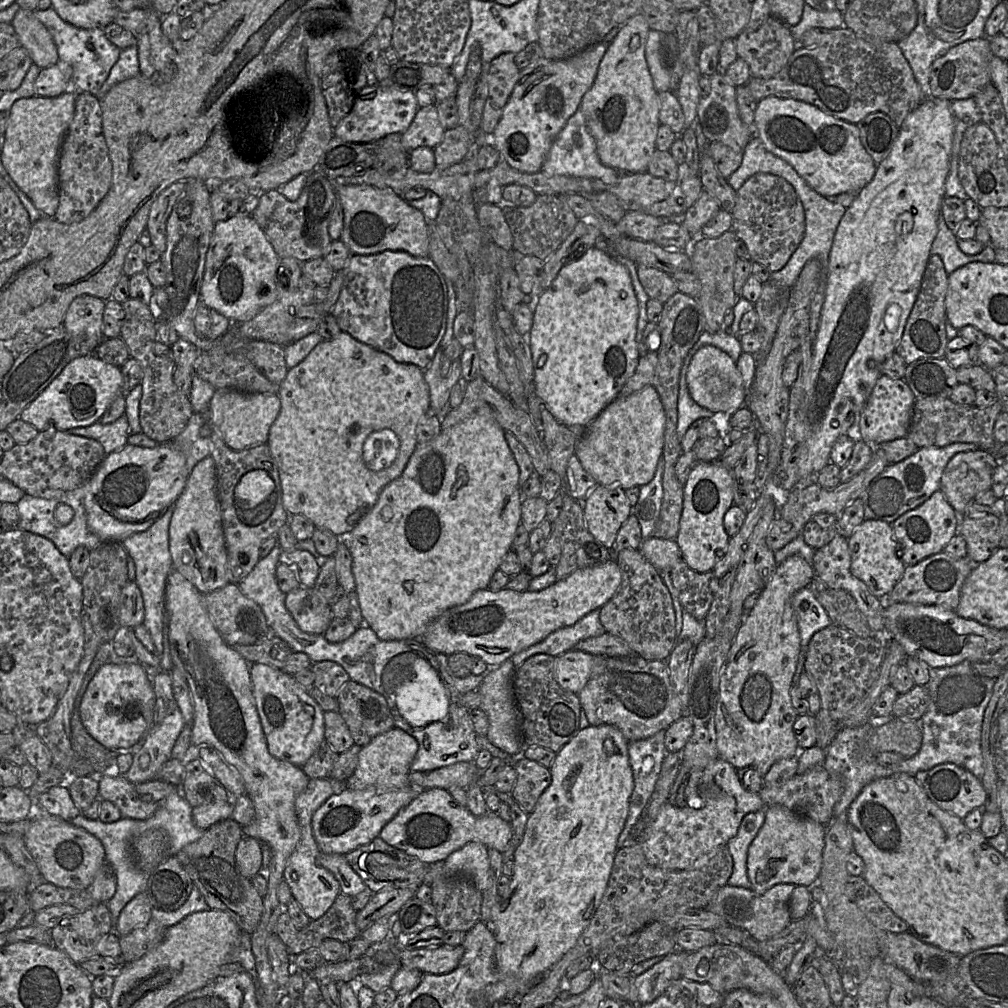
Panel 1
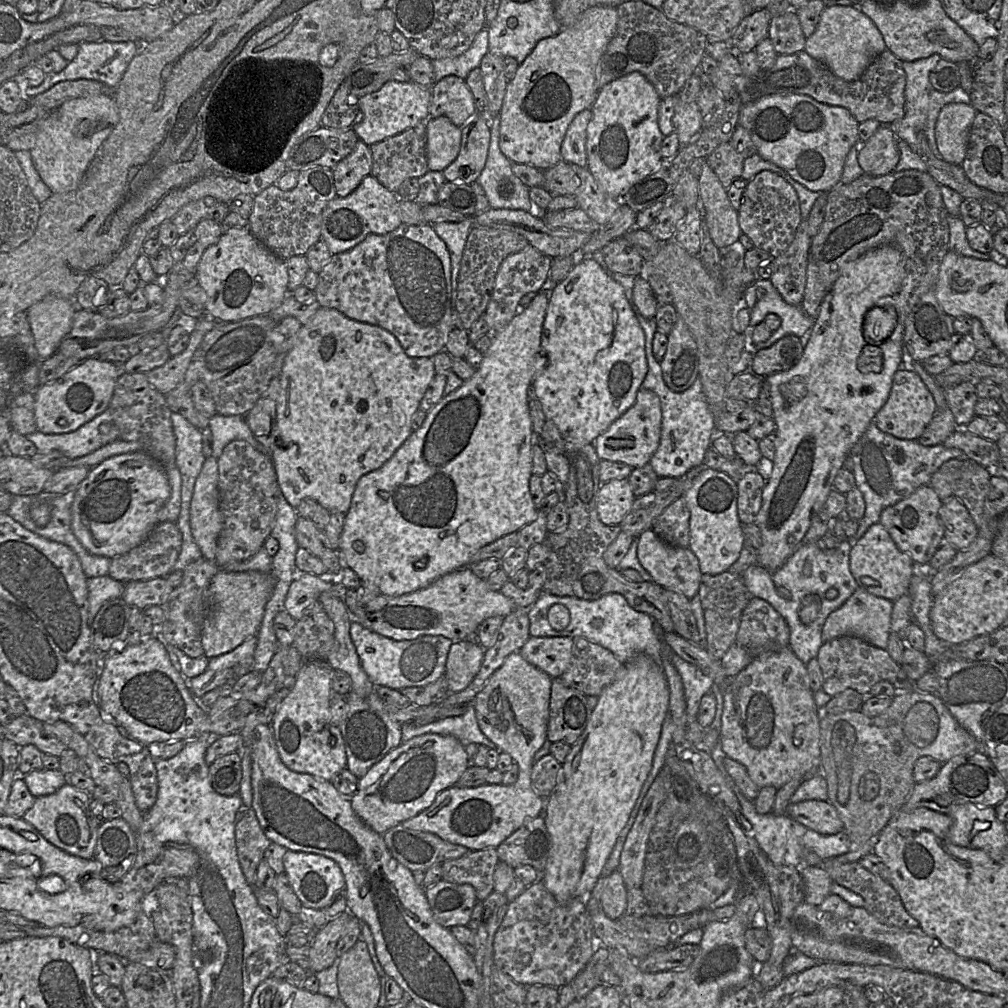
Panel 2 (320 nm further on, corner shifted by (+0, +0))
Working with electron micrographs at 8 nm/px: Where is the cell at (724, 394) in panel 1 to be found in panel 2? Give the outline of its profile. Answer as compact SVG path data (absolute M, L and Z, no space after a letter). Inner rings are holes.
M883 245L873 250L870 250L861 257L859 257L858 259L847 263L844 266L841 275L835 281L832 288L827 292L820 305L819 312L815 318L814 325L810 331L809 338L807 339L807 342L803 349L803 354L798 363L788 371L779 372L770 375L764 379L765 383L768 386L769 396L773 408L773 419L776 423L776 430L774 432L776 453L773 459L771 473L762 491L762 505L757 515L755 523L760 529L762 540L757 556L757 564L771 573L774 573L779 568L781 568L785 564L785 562L789 559L789 557L796 551L798 546L803 543L805 534L807 533L812 523L812 518L814 515L818 515L818 513L822 510L828 495L832 491L834 479L838 475L840 469L842 468L850 449L864 434L868 426L873 422L877 412L882 408L882 406L887 401L891 391L894 375L904 365L904 363L906 363L906 352L904 350L904 344L903 344L905 324L896 323L895 329L893 330L892 334L889 336L888 339L886 339L886 341L884 341L879 346L867 344L863 336L864 318L866 313L871 308L875 306L891 305L896 310L897 317L899 317L900 313L896 308L897 293L899 293L901 290L901 285L904 277L905 277L904 256L898 248L891 245ZM861 356L865 357L865 361L863 361L862 364L863 367L868 366L871 363L874 363L874 359L876 357L881 356L882 358L881 370L879 372L862 373L858 369L858 360Z

